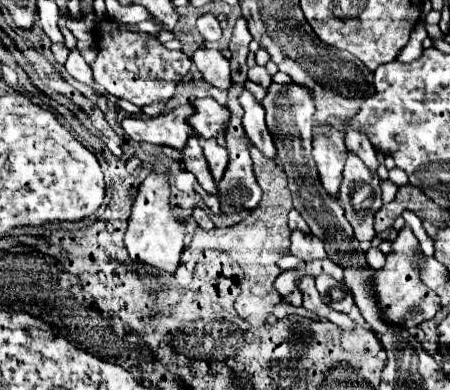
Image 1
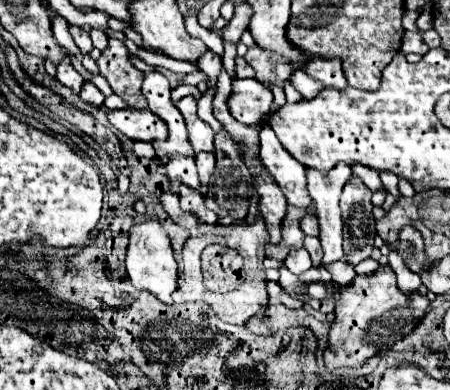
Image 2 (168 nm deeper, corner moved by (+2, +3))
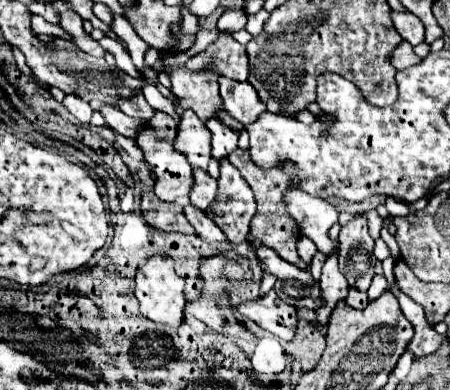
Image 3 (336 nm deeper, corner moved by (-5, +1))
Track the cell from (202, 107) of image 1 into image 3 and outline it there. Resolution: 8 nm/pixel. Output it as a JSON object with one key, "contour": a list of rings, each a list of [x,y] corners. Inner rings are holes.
{"contour":[[[191,109],[183,111],[181,115],[175,149],[179,149],[179,153],[183,153],[187,161],[191,161],[191,167],[199,167],[203,171],[207,169],[211,159],[211,133]]]}

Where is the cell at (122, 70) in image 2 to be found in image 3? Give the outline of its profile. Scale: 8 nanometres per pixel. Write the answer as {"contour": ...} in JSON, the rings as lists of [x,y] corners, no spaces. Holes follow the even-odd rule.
{"contour":[[[137,95],[137,97],[133,97],[133,99],[121,99],[119,103],[117,103],[117,107],[125,113],[125,115],[129,115],[129,117],[137,117],[137,119],[141,119],[141,121],[149,121],[151,117],[153,117],[153,109],[151,109],[151,105],[145,101],[145,97],[143,95]]]}

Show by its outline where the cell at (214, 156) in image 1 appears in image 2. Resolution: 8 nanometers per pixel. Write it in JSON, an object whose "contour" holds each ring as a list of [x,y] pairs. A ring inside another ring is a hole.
{"contour":[[[198,153],[196,155],[196,167],[198,167],[198,173],[200,173],[200,193],[208,191],[208,183],[210,183],[210,175],[216,167],[216,157],[214,153]]]}

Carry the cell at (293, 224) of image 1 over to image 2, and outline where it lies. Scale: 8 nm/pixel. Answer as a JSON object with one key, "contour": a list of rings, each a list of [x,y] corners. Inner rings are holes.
{"contour":[[[305,215],[300,222],[300,228],[305,235],[316,237],[319,236],[319,225],[314,215]]]}

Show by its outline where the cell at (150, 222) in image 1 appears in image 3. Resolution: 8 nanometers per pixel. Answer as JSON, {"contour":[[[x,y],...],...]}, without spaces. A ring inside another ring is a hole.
{"contour":[[[157,255],[157,257],[147,259],[147,265],[143,265],[137,271],[135,283],[137,283],[135,297],[139,299],[139,307],[141,307],[143,317],[147,317],[155,323],[169,325],[169,327],[179,327],[183,323],[183,309],[185,309],[183,287],[185,287],[185,281],[175,273],[171,257]]]}

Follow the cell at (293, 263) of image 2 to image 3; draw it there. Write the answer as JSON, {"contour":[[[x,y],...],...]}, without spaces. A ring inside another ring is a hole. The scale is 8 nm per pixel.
{"contour":[[[299,237],[299,243],[297,243],[297,251],[299,251],[299,257],[305,261],[305,263],[311,263],[311,257],[317,253],[317,247],[315,243],[309,239],[309,237]]]}

